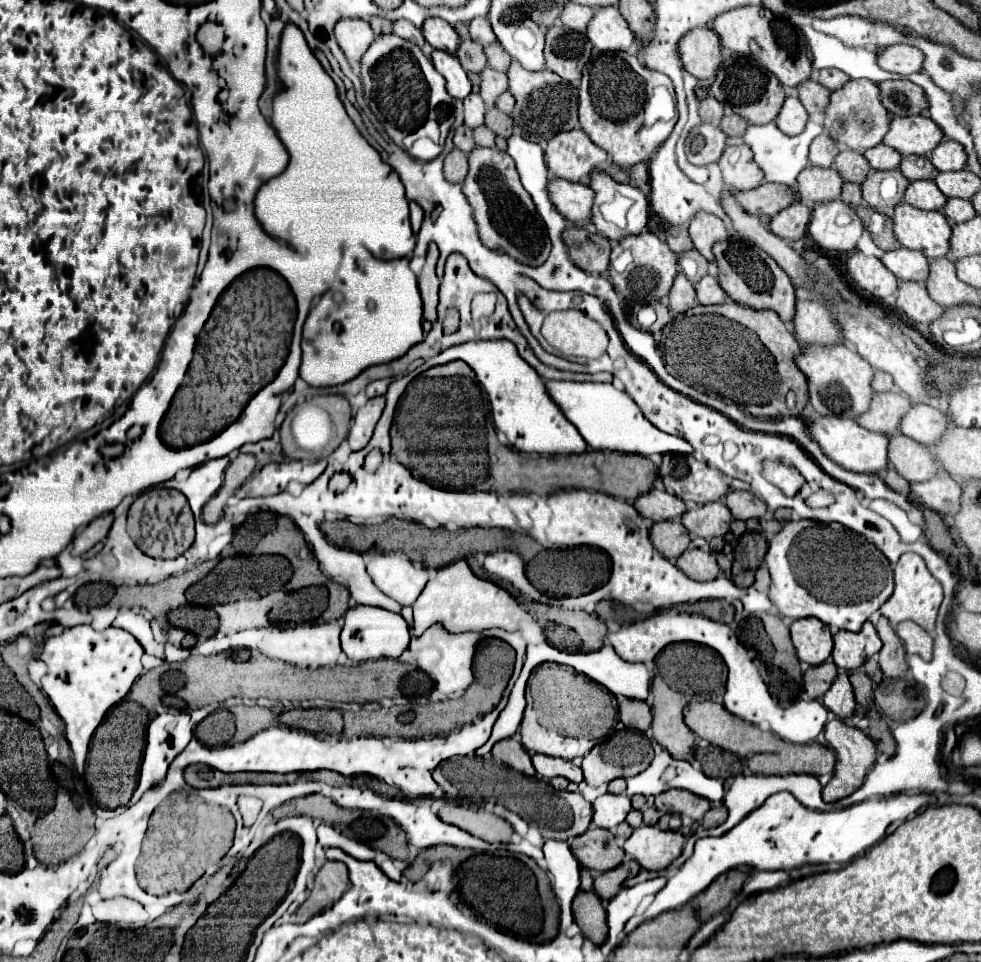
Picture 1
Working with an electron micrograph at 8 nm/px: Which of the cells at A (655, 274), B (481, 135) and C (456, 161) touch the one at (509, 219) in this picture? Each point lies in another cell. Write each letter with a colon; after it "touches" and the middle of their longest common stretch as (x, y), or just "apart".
A: apart
B: touches (486, 146)
C: touches (468, 169)

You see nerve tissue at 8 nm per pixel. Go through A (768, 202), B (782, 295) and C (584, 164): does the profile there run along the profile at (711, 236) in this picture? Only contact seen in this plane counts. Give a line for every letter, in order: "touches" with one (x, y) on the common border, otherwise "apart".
A: apart
B: touches (714, 244)
C: apart

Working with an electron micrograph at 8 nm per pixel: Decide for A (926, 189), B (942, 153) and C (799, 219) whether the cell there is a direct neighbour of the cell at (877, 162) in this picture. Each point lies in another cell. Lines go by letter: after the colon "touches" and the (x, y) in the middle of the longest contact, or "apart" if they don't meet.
A: apart
B: apart
C: apart

